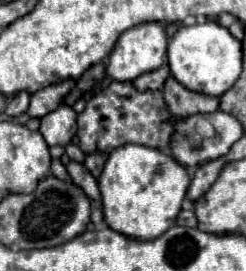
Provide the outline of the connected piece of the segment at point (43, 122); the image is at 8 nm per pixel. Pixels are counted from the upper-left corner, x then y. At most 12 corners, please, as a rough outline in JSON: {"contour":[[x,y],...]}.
{"contour":[[62,103],[40,119],[46,143],[68,145],[76,135],[76,113]]}

